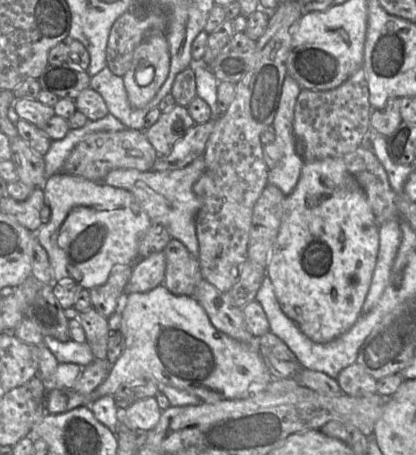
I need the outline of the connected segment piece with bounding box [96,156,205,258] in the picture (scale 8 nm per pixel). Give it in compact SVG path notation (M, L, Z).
M200 156L178 170L142 172L136 169L118 169L109 172L102 181L96 182L130 191L148 214L152 224L162 225L171 238L182 242L188 251L198 258L196 216L200 209L200 200L193 192L193 185L202 175L204 168L205 161L203 156Z

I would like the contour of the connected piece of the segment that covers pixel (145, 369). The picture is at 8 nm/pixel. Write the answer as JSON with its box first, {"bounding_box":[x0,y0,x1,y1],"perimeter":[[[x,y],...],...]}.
{"bounding_box":[45,285,273,414],"perimeter":[[[159,285],[156,288],[147,291],[147,292],[137,292],[131,293],[127,296],[124,296],[123,303],[121,303],[121,324],[122,331],[124,336],[124,349],[118,360],[110,366],[110,370],[108,372],[107,377],[103,380],[103,382],[91,393],[89,394],[80,394],[75,392],[73,389],[53,389],[47,393],[45,406],[46,412],[49,414],[62,414],[73,410],[77,407],[87,406],[89,407],[94,401],[97,399],[109,395],[113,396],[113,394],[117,391],[120,385],[125,383],[130,383],[132,381],[146,381],[151,380],[156,382],[158,385],[168,385],[179,390],[183,390],[193,396],[197,396],[202,402],[217,402],[226,399],[236,399],[236,398],[244,398],[251,394],[255,389],[263,388],[266,384],[268,384],[273,378],[268,371],[263,359],[261,358],[258,350],[255,346],[250,346],[248,344],[239,342],[227,334],[216,329],[211,323],[207,313],[203,309],[203,307],[197,302],[197,300],[193,296],[186,295],[174,295],[168,291],[168,289],[164,285]]]}

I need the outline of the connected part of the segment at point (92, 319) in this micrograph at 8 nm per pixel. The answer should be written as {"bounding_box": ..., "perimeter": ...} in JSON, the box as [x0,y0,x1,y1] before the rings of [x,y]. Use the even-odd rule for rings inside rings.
{"bounding_box":[78,307,108,360],"perimeter":[[[93,307],[79,313],[78,319],[85,331],[95,359],[106,360],[108,348],[108,319],[99,314]]]}

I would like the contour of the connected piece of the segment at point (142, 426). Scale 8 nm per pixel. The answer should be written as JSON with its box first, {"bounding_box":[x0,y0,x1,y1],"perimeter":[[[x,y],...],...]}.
{"bounding_box":[121,397,162,432],"perimeter":[[[147,397],[121,411],[121,423],[135,432],[145,432],[157,425],[161,413],[162,410],[159,408],[156,398]]]}

